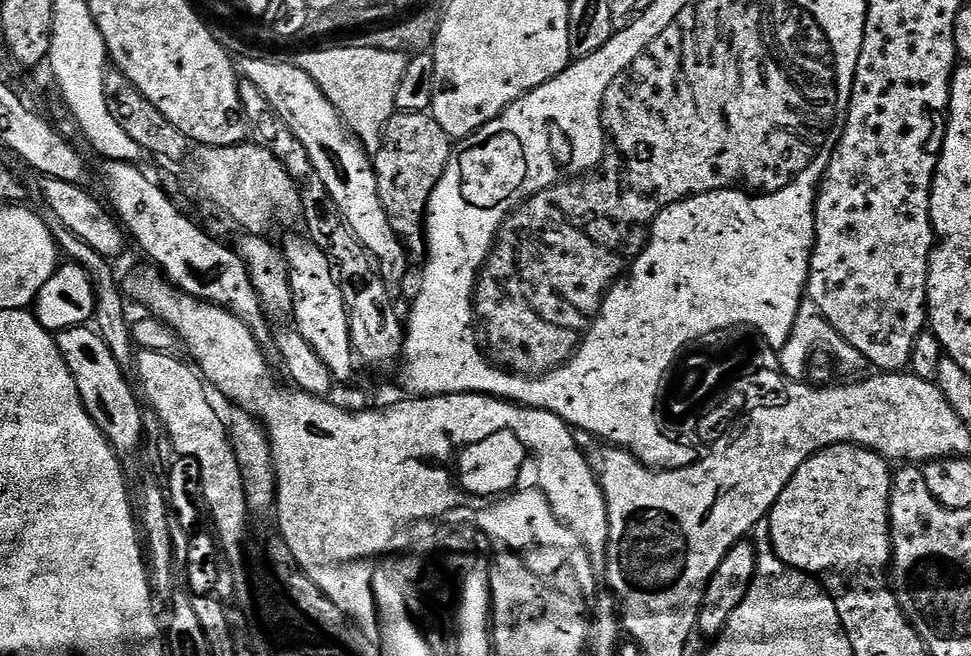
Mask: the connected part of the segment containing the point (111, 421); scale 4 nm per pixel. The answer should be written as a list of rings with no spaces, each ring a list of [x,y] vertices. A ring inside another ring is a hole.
[[[91,327],[68,328],[55,333],[54,339],[78,386],[84,408],[102,430],[117,456],[127,460],[139,446],[141,449],[144,442],[144,410],[140,408],[141,401],[138,396],[136,398],[127,380],[127,373],[114,361],[105,340]]]

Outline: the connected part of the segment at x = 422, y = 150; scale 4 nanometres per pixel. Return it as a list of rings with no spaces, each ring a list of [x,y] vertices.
[[[397,112],[390,118],[380,148],[374,154],[378,194],[390,218],[390,226],[409,249],[422,244],[422,225],[428,199],[438,186],[452,157],[454,141],[428,112]]]

